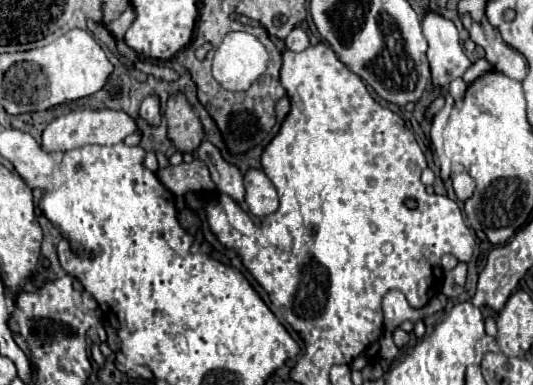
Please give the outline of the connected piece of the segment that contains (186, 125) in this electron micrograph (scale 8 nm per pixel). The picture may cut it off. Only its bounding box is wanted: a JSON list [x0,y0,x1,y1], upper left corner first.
[165,92,203,152]

